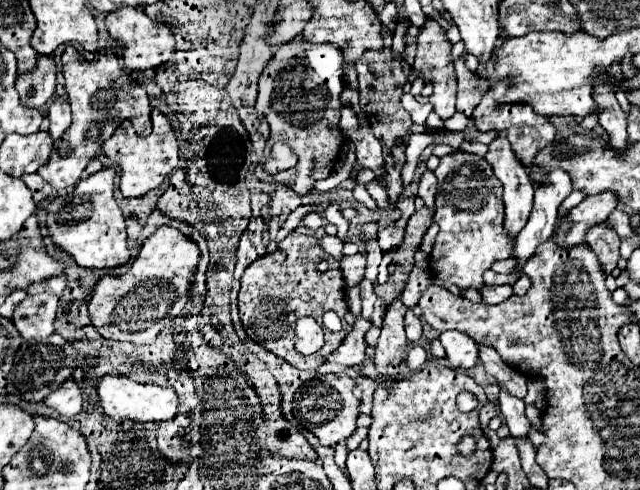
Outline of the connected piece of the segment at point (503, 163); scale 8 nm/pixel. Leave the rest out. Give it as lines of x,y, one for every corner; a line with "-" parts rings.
493,139
485,159
503,183
505,233
513,245
519,231
529,221
529,211
533,209
533,183
529,183
529,173
515,157
507,139

